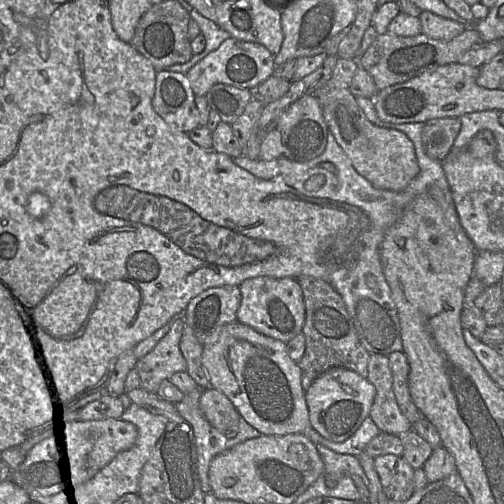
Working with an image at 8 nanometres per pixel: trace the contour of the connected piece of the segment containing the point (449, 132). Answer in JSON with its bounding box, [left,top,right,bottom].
[422,117,461,161]

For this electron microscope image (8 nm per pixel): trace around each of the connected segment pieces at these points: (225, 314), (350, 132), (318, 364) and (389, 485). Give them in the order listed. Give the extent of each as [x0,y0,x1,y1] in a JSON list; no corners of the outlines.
[[181,286,241,345],[314,78,419,191],[297,276,370,391],[374,456,414,502]]

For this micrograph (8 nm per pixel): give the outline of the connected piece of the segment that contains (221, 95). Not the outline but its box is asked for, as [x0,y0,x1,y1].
[205,84,255,125]

